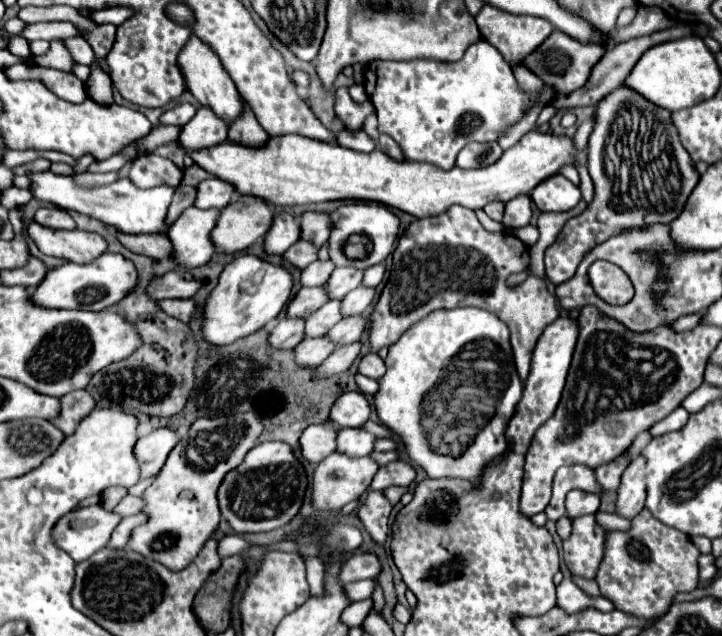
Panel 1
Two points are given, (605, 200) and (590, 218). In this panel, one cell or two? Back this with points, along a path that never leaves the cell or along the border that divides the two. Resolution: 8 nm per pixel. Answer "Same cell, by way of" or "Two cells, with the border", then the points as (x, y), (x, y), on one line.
Same cell, by way of (590, 217)

